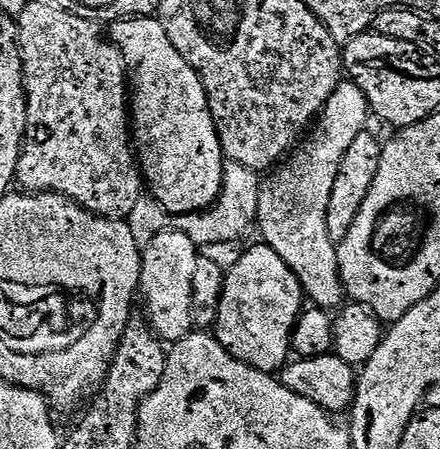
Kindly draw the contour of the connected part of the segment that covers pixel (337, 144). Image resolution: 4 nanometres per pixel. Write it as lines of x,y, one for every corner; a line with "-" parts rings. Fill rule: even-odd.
348,80
342,81
329,98
319,121
312,127
308,135
309,143
292,155
293,162
286,161
276,171
278,174
269,183
266,181
262,185
256,225
261,226
261,234
265,237
262,238
264,245
271,247
290,269
294,270
297,266
291,264
293,256
311,254
311,248
321,248
321,242
335,244
325,223
327,204
337,173
341,170
343,156
347,148
355,144
355,136
366,129
365,117
370,117
370,114
369,102
359,87
-
311,238
315,238
317,246
313,246

